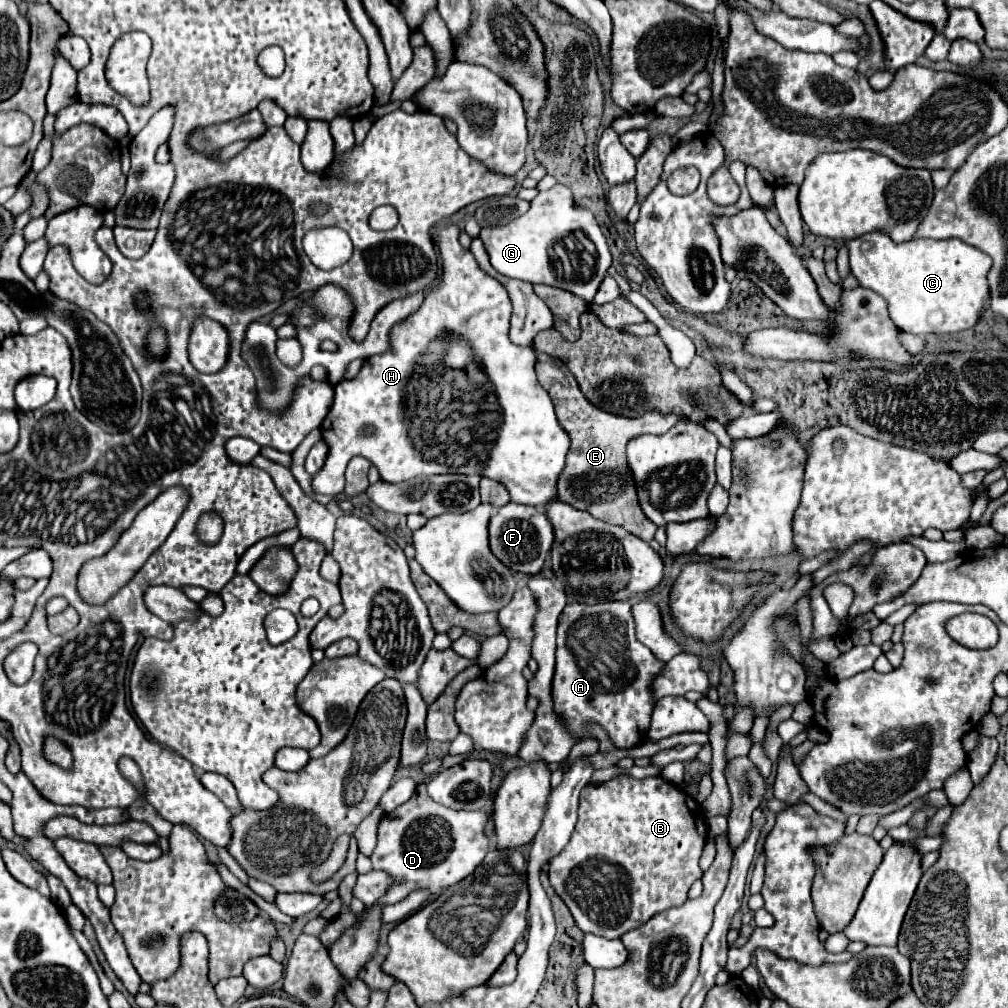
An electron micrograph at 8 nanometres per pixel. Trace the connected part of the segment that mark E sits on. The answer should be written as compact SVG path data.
M537 353L537 377L545 391L551 395L555 405L555 413L563 429L571 437L571 449L567 453L567 465L559 477L559 499L573 505L575 509L589 511L593 517L607 521L611 525L625 527L629 533L637 535L643 541L653 541L657 527L645 517L639 507L637 489L633 481L633 473L627 465L625 447L627 441L639 435L661 435L671 429L683 417L677 415L661 415L661 413L645 413L645 417L623 419L613 413L607 413L585 399L575 381L573 373L565 367L561 359Z

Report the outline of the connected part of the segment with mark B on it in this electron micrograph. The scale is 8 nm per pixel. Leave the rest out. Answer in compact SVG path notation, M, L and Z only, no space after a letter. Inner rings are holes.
M623 775L623 777L617 777L617 779L611 779L611 781L605 781L601 785L587 785L583 791L581 791L581 799L579 799L579 821L577 821L577 827L571 835L571 841L565 845L565 849L553 857L549 861L549 881L555 889L555 893L563 899L563 903L569 907L577 927L583 931L583 933L593 933L593 935L599 935L599 937L605 937L605 939L619 939L623 933L631 931L631 929L637 929L639 925L647 923L653 915L665 911L665 909L671 909L671 907L679 907L687 901L687 891L689 887L701 879L703 871L699 866L699 860L701 857L701 851L703 851L703 845L705 845L705 839L707 839L707 823L705 823L705 813L701 809L701 805L687 793L679 791L677 785L665 781L663 777L645 777L645 779L635 779L635 777L629 777L629 775Z

